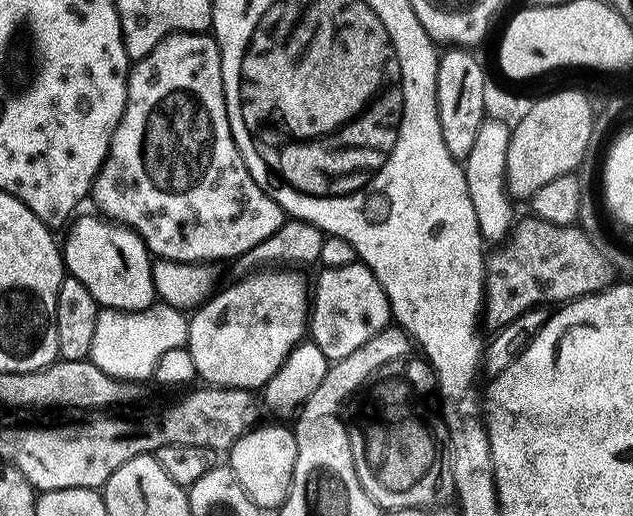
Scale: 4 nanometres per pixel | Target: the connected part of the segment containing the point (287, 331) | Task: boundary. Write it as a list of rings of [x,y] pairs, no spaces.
[[[302,272],[255,273],[202,304],[191,317],[187,346],[198,378],[214,388],[264,390],[294,348],[307,335],[311,293]]]

